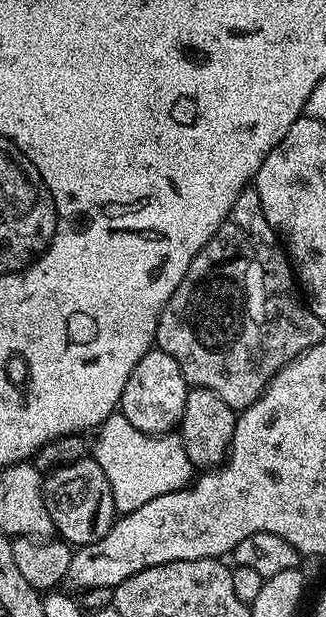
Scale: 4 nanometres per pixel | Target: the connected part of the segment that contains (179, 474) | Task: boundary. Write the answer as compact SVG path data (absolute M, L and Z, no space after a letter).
M121 412L109 414L97 427L98 439L92 442L92 456L104 468L112 488L112 500L119 515L131 514L136 508L164 496L168 492L184 490L195 477L196 468L184 452L184 444L177 433L145 434L135 428Z

